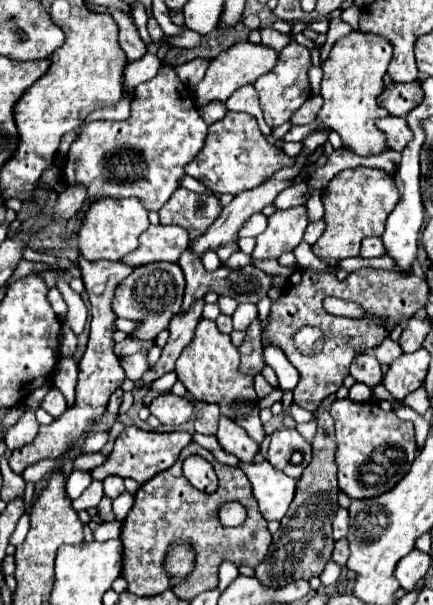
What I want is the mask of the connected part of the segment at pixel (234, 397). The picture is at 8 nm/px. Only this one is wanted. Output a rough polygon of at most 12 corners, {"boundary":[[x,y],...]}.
{"boundary":[[202,318],[176,362],[200,402],[220,406],[260,446],[254,376],[238,348]]}

